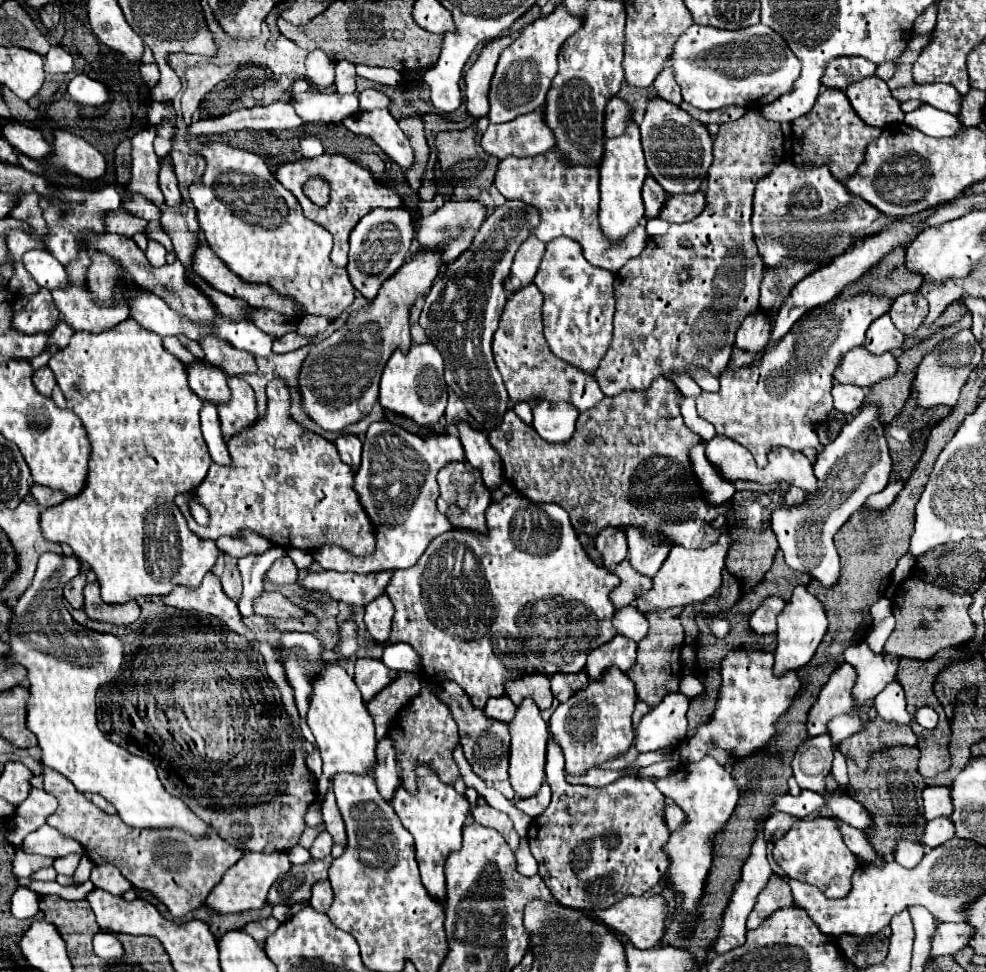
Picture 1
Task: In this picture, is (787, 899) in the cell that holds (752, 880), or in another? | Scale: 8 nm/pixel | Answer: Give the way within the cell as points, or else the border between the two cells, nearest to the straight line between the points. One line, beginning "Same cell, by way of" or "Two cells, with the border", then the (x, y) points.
Two cells, with the border (748, 931), (746, 927), (747, 918), (754, 908), (757, 896), (769, 883), (771, 876), (774, 874)

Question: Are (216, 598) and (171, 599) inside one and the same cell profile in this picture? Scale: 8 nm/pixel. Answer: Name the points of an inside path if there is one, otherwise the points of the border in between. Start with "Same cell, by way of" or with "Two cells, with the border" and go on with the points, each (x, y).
Same cell, by way of (218, 605)

